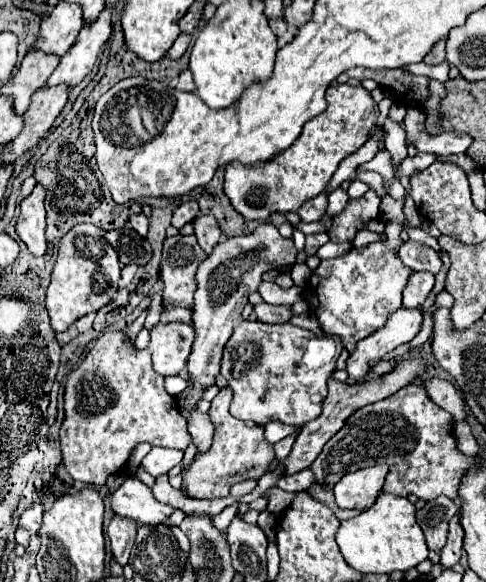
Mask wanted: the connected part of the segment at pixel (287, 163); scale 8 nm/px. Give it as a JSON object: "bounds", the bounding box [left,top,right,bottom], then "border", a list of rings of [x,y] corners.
{"bounds":[225,82,379,220],"border":[[[331,82],[325,100],[325,112],[305,122],[301,136],[287,150],[275,154],[275,158],[255,166],[245,166],[241,162],[227,164],[225,194],[233,208],[247,220],[265,220],[273,212],[297,212],[303,202],[325,190],[339,162],[351,152],[357,152],[375,134],[379,110],[365,88]]]}

